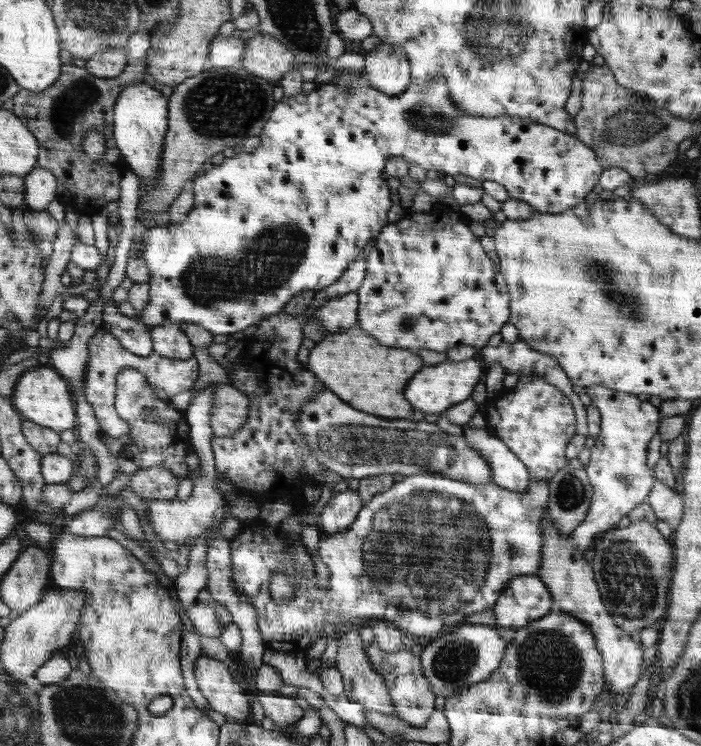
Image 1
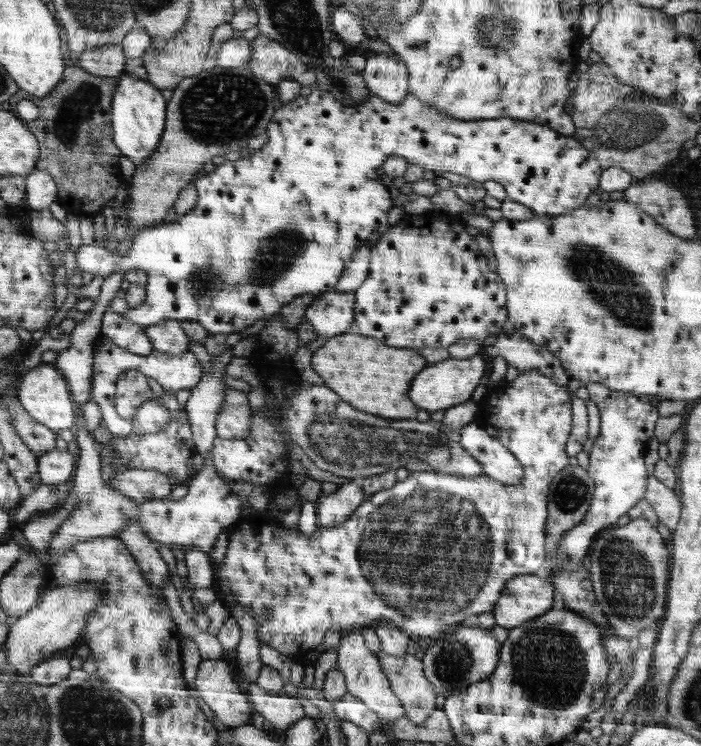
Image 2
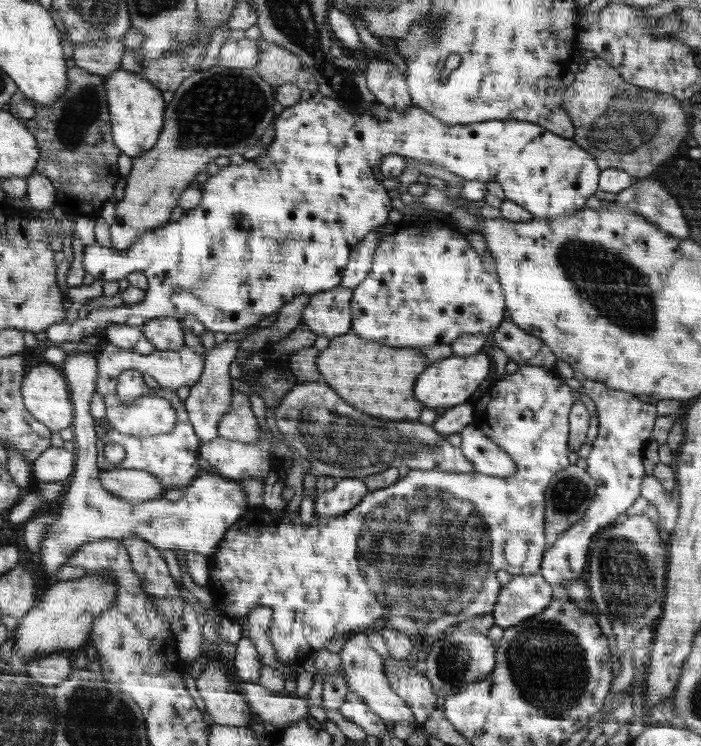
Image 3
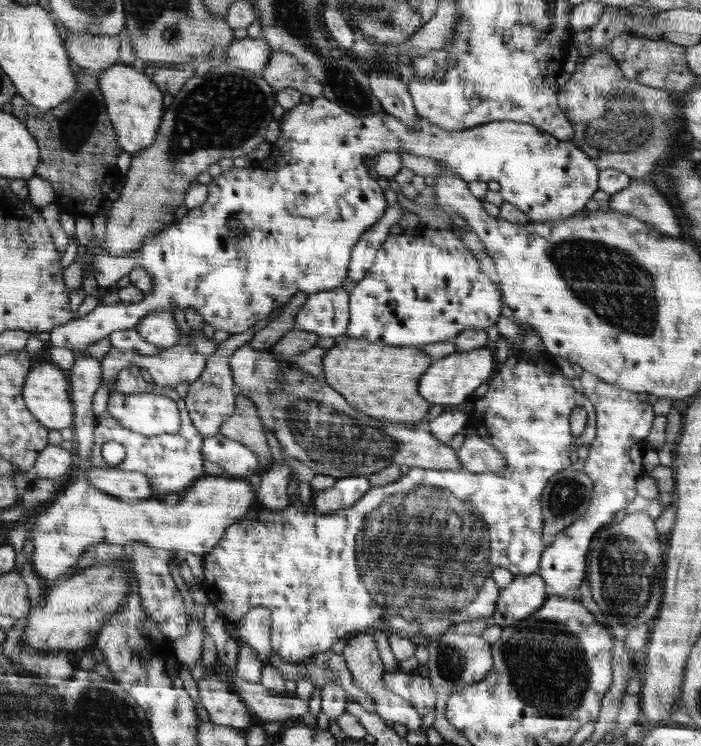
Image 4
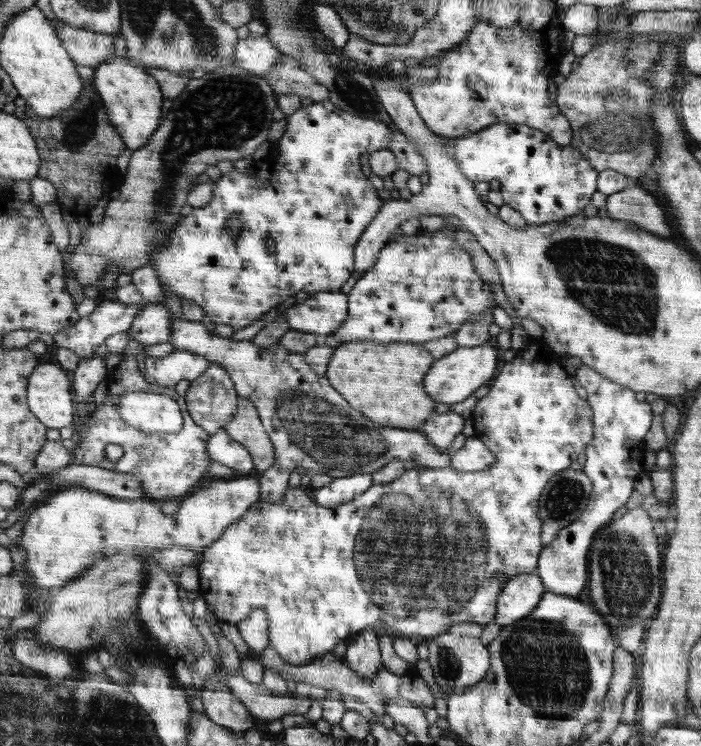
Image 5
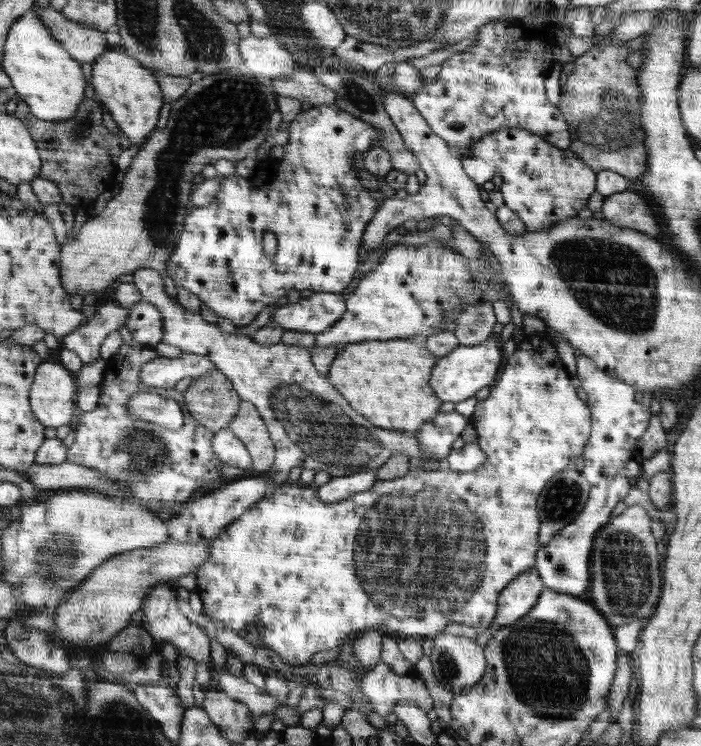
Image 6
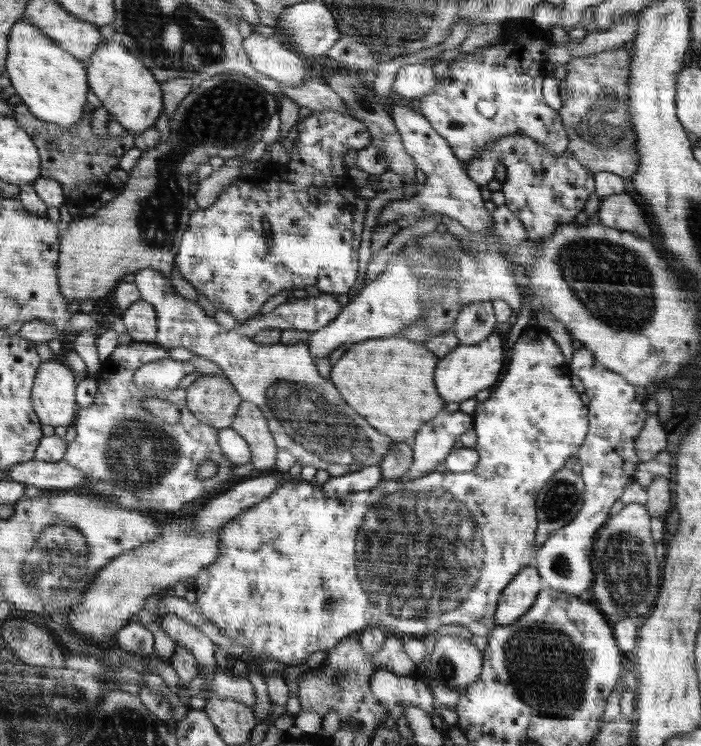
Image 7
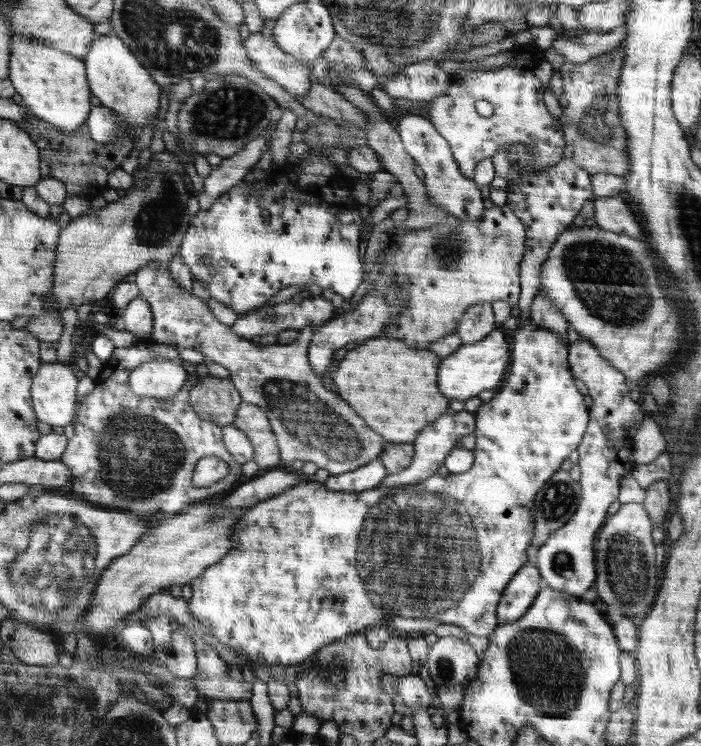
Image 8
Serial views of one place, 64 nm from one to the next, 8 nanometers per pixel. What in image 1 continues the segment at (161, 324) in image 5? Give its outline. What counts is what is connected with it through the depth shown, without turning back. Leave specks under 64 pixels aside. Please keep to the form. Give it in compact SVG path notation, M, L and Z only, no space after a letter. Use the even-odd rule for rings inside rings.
M179 324L152 327L149 332L155 353L173 359L186 359L193 356L194 348Z

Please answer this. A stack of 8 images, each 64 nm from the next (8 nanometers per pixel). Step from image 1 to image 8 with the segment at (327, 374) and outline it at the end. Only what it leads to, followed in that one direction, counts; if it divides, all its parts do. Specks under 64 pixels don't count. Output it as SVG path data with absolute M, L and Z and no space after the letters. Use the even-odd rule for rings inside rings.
M376 337L347 352L331 376L336 392L390 442L414 442L424 426L448 410L450 400L438 392L438 364L441 355L429 348L414 350L400 340ZM370 356L370 368L368 368ZM370 376L370 378L368 378ZM370 382L370 384L368 384Z

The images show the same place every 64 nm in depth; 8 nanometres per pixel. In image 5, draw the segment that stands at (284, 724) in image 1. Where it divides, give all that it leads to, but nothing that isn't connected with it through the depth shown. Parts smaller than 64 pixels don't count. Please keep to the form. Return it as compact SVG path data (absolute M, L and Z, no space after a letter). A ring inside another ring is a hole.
M242 675L226 676L225 686L260 721L281 720L288 713L304 716L311 708L310 699L300 699L292 694L286 697L272 695L262 684L249 682Z

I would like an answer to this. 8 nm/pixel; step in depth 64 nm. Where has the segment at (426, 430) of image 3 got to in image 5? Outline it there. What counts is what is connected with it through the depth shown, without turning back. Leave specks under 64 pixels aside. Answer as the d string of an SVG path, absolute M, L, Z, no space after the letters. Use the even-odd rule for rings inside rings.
M170 312L173 319L171 344L180 350L188 350L199 354L209 361L220 364L228 376L232 379L237 394L244 399L250 400L257 406L258 414L261 414L262 422L270 438L273 439L277 448L278 468L265 470L265 474L259 475L261 482L261 498L264 502L276 503L284 499L289 482L290 474L295 467L308 469L310 473L326 474L332 479L345 478L354 474L373 474L384 465L390 464L394 459L402 461L413 460L418 466L428 468L444 469L450 466L450 454L452 450L438 450L424 432L419 429L409 430L406 428L393 428L380 426L376 428L376 422L362 416L358 410L350 408L350 404L336 392L334 386L330 385L329 379L320 376L310 369L306 363L306 357L302 352L286 351L282 345L261 347L251 342L242 340L235 342L232 338L222 338L214 331L208 330L202 321L190 321L183 317L176 317Z

